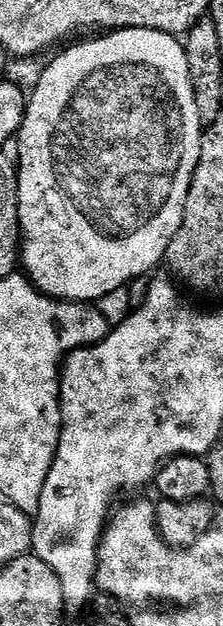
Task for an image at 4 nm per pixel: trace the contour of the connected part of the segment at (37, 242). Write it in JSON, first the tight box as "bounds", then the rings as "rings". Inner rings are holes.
{"bounds":[17,28,203,302],"rings":[[[118,28],[98,36],[101,36],[98,40],[89,40],[59,53],[46,66],[45,73],[37,80],[33,96],[31,92],[28,97],[25,121],[17,136],[17,197],[22,238],[19,260],[29,279],[37,285],[37,291],[47,293],[54,300],[96,302],[111,290],[130,285],[140,276],[149,276],[152,268],[164,261],[175,234],[179,234],[179,226],[183,226],[183,210],[201,153],[203,127],[195,106],[184,43],[166,32],[146,28]]]}

